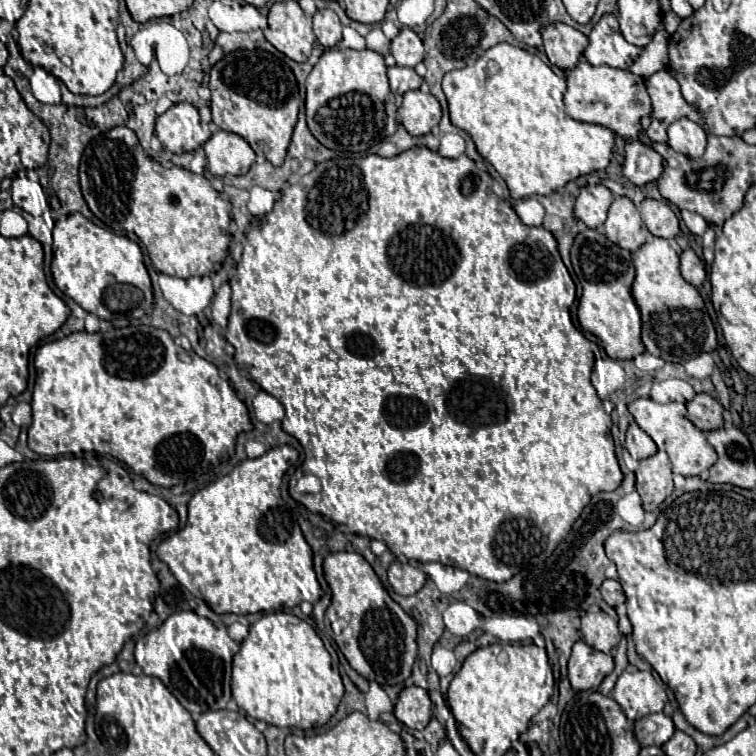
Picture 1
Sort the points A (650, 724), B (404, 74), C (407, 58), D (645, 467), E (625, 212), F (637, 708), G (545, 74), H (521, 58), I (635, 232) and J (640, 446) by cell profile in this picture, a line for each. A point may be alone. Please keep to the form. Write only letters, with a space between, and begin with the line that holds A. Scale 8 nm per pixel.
A
B
C
D
E I
F
G H
J

